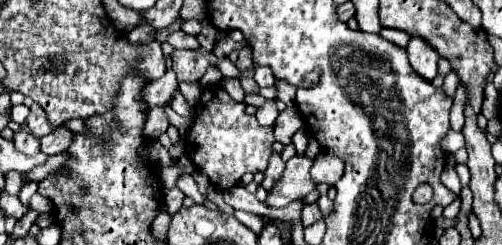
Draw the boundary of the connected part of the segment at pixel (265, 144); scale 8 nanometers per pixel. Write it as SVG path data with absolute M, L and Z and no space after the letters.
M207 86L195 108L193 126L185 136L185 154L197 170L209 176L215 188L229 190L237 186L245 172L267 168L273 142L273 128L263 128L257 124L255 116L247 116L245 104L235 102L223 86Z

